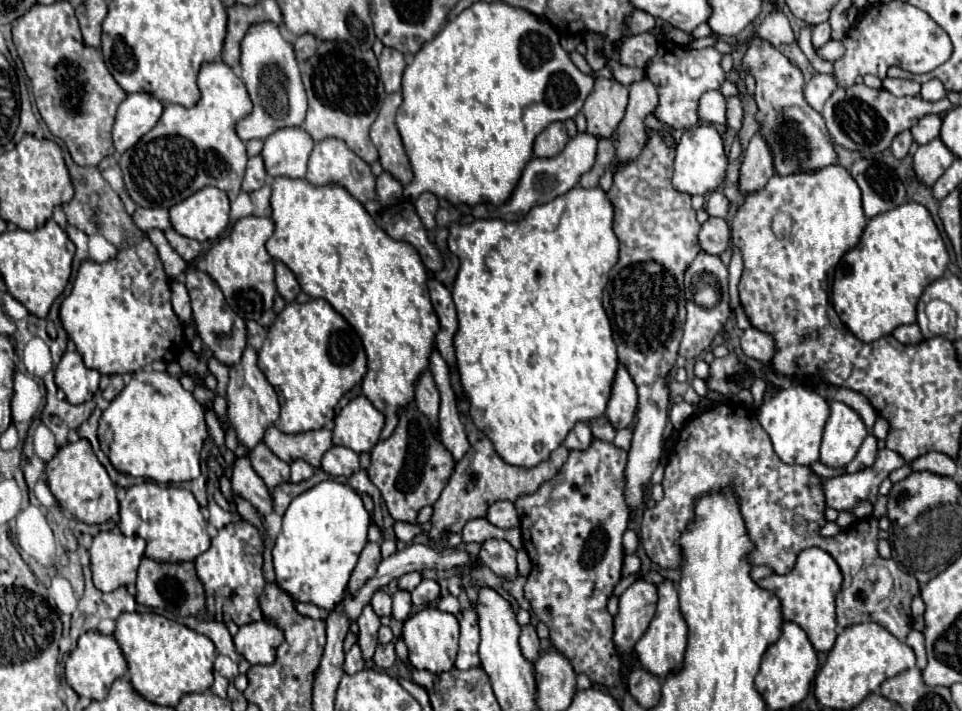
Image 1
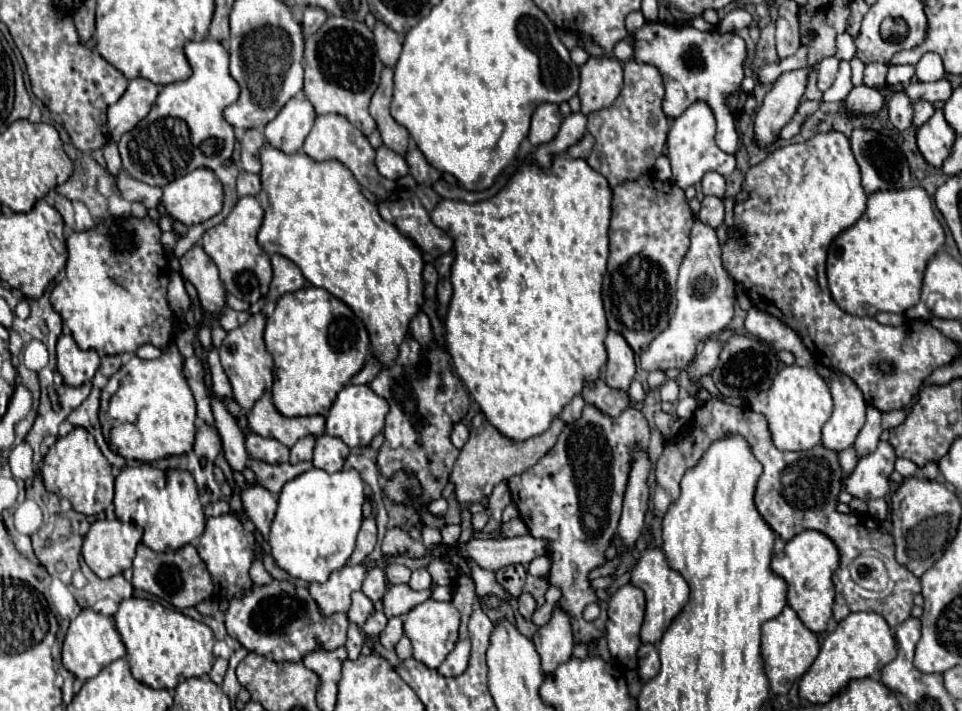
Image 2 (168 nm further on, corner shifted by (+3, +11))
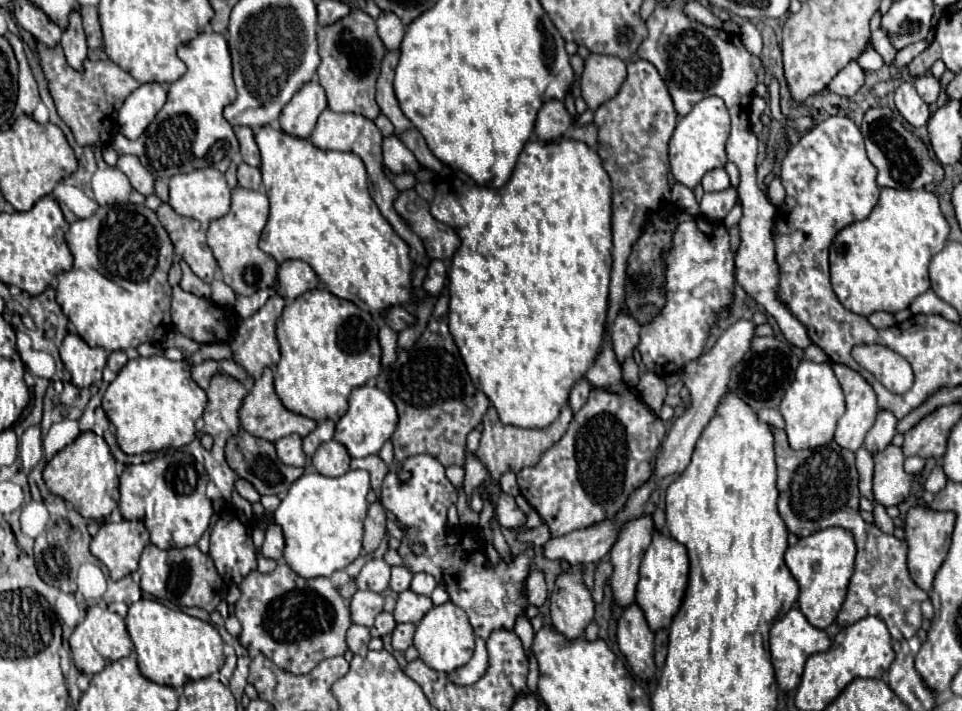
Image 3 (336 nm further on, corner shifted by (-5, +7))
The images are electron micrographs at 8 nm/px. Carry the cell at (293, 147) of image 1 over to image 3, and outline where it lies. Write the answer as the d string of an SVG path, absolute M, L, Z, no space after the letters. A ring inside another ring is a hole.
M317 79L309 81L285 107L279 117L279 125L287 135L307 139L315 129L319 115L327 109L325 91Z

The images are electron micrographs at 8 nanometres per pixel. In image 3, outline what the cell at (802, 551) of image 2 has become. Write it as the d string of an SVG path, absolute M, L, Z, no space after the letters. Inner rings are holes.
M829 527L817 531L817 535L803 537L797 541L797 545L785 551L785 563L799 583L797 605L813 627L827 629L837 619L847 595L849 579L853 575L853 561L855 561L853 535L839 527Z

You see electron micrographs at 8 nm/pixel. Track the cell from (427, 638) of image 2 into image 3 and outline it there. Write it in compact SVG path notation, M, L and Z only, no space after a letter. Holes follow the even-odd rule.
M451 601L439 605L439 607L433 607L421 619L421 623L417 625L413 645L419 651L419 659L423 663L427 663L435 671L449 673L449 671L453 671L457 667L463 667L471 659L473 649L475 649L475 645L473 645L473 629L469 625L467 613L461 607L457 607L455 603L451 603Z

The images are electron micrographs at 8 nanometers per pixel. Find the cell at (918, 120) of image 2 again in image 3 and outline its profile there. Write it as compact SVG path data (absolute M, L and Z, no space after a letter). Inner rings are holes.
M931 73L919 77L919 79L915 81L915 87L917 87L917 93L921 95L921 99L923 99L927 105L935 103L937 97L939 97L939 91L941 91L939 81L937 81Z

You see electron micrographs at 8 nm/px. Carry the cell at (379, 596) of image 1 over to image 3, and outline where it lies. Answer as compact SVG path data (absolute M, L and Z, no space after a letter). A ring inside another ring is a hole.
M371 559L365 563L355 581L357 587L363 591L383 593L389 587L389 579L391 579L391 567L385 563L385 559Z

